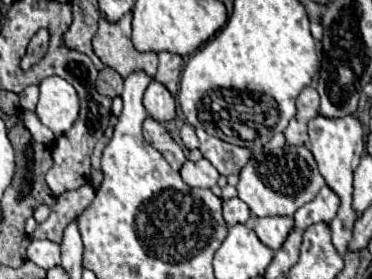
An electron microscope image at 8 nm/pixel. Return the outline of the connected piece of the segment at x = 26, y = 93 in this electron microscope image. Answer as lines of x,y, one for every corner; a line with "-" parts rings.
28,85
22,93
20,93
20,105
24,111
34,111
38,103
38,87
36,85

